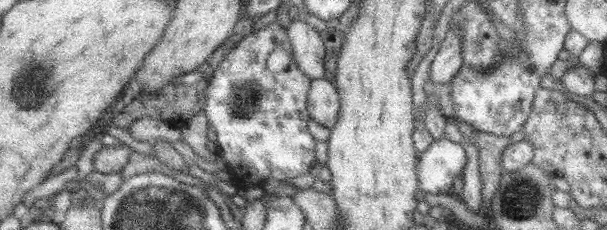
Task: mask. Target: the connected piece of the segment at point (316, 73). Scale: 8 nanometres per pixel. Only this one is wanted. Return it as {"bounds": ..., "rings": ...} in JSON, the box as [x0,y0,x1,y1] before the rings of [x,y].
{"bounds":[289,16,327,80],"rings":[[[300,16],[293,19],[289,32],[295,50],[292,57],[298,60],[300,68],[313,80],[327,78],[327,40],[320,30]]]}

